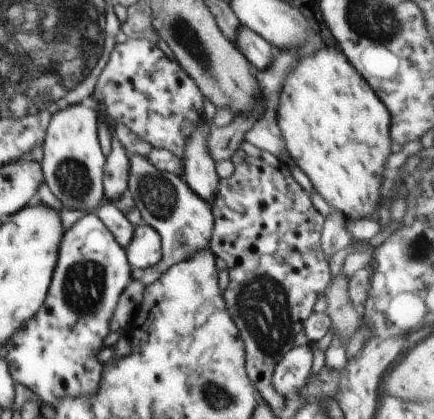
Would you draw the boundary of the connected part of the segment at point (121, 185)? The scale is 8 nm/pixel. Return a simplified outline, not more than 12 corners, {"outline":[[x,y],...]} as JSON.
{"outline":[[112,137],[103,174],[105,201],[128,192],[128,152]]}

